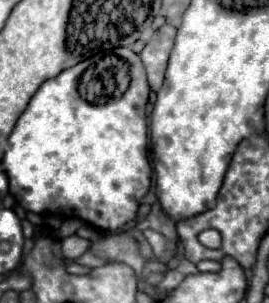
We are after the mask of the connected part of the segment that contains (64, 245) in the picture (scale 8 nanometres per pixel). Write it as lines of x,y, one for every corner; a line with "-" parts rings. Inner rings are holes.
73,234
73,236
69,236
69,238
63,238
63,242
61,242
61,250
63,250
63,256
65,256
67,260
79,258
81,254
85,254
85,252
89,250
89,246
91,246
91,240
79,238
77,234

